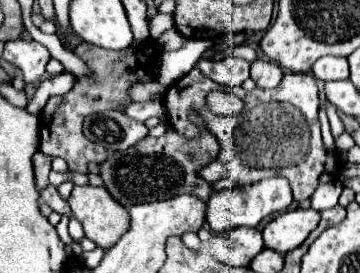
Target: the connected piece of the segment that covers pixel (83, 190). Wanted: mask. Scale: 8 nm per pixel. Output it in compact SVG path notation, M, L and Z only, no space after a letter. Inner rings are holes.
M75 185L69 197L73 217L83 225L85 237L97 247L109 249L129 229L129 213L105 187Z

